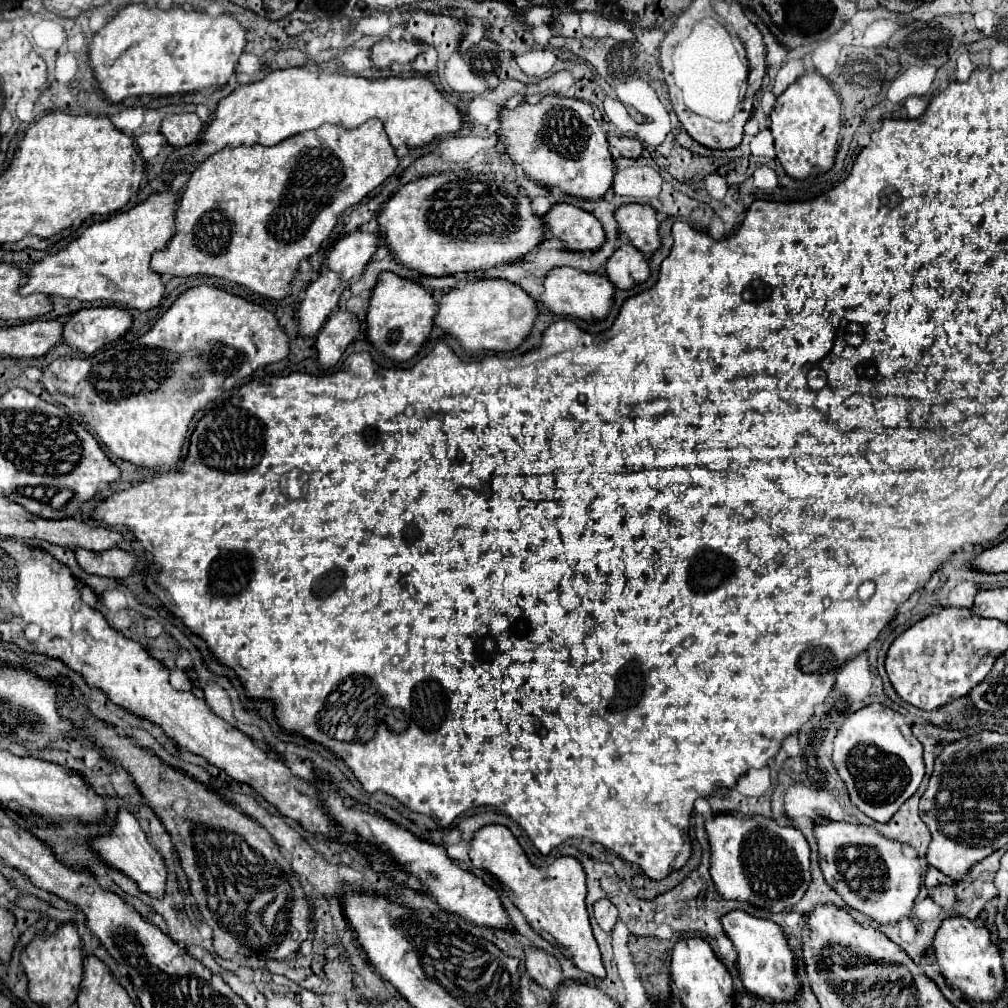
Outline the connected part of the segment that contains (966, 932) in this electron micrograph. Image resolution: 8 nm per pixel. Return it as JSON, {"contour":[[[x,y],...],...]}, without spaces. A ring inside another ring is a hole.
{"contour":[[[952,915],[948,919],[942,921],[942,935],[936,935],[932,947],[934,947],[934,955],[938,959],[938,971],[944,975],[946,983],[952,989],[960,989],[962,993],[974,997],[974,999],[982,999],[982,1001],[992,1001],[1000,995],[1000,991],[1004,989],[1004,969],[1002,969],[1002,957],[998,947],[992,943],[990,933],[986,927],[978,927],[974,925],[974,921],[968,921],[960,915]],[[952,925],[954,925],[954,935],[952,935]],[[962,941],[962,955],[958,953],[958,945]]]}

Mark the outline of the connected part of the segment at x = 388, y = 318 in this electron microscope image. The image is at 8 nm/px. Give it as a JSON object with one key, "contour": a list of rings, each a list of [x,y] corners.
{"contour":[[[382,273],[370,297],[370,307],[366,313],[366,335],[370,337],[374,347],[386,357],[396,361],[408,361],[420,351],[420,347],[428,339],[436,313],[438,303],[434,295],[426,291],[420,283],[404,279],[396,273]]]}

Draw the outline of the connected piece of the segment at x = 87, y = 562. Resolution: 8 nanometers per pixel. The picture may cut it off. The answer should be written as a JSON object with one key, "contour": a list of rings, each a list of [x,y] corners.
{"contour":[[[76,547],[74,553],[76,553],[78,565],[86,573],[100,575],[100,577],[126,579],[136,567],[136,557],[118,547],[112,547],[106,551],[88,551],[88,549]]]}

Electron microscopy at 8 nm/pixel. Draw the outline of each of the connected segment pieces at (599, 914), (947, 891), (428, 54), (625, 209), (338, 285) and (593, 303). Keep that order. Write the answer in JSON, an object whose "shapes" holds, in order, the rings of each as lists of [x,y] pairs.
{"shapes":[[[[598,899],[594,903],[594,919],[598,921],[598,925],[604,929],[604,931],[612,931],[614,929],[614,923],[618,919],[618,909],[610,903],[610,899]]],[[[940,883],[934,891],[932,891],[932,901],[934,903],[938,903],[940,907],[944,907],[944,909],[952,909],[952,905],[956,903],[956,897],[954,897],[954,889],[950,887],[950,885],[946,885],[946,883]]],[[[424,45],[420,55],[412,61],[412,69],[422,75],[436,71],[436,49],[432,45]]],[[[622,205],[616,209],[616,221],[622,233],[626,233],[632,245],[642,253],[652,255],[660,247],[660,223],[650,205]]],[[[324,271],[308,287],[306,299],[296,313],[300,333],[306,337],[314,337],[328,321],[330,313],[338,307],[338,301],[346,289],[350,289],[348,281],[342,281],[340,275],[334,271]]],[[[558,267],[548,273],[544,279],[544,293],[540,295],[540,301],[544,303],[546,309],[558,313],[558,315],[572,315],[582,321],[602,321],[612,309],[614,303],[614,293],[616,287],[610,283],[608,277],[596,275],[596,273],[586,273],[582,269],[574,267]]]]}

